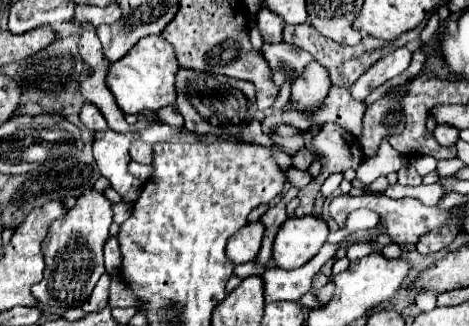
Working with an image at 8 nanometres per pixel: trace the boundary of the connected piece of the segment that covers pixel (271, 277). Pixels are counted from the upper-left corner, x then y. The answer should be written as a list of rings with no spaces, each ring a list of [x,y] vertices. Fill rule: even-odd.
[[[326,244],[306,266],[300,266],[298,270],[282,270],[282,268],[268,268],[262,278],[264,278],[264,298],[266,302],[298,302],[312,286],[312,276],[320,272],[326,260],[330,260],[338,244]]]

